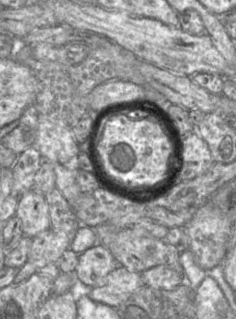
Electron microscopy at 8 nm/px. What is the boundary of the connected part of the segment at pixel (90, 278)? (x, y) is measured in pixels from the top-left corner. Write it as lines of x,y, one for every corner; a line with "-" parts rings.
96,244
79,254
74,277
79,287
93,288
117,266
112,254
101,244

